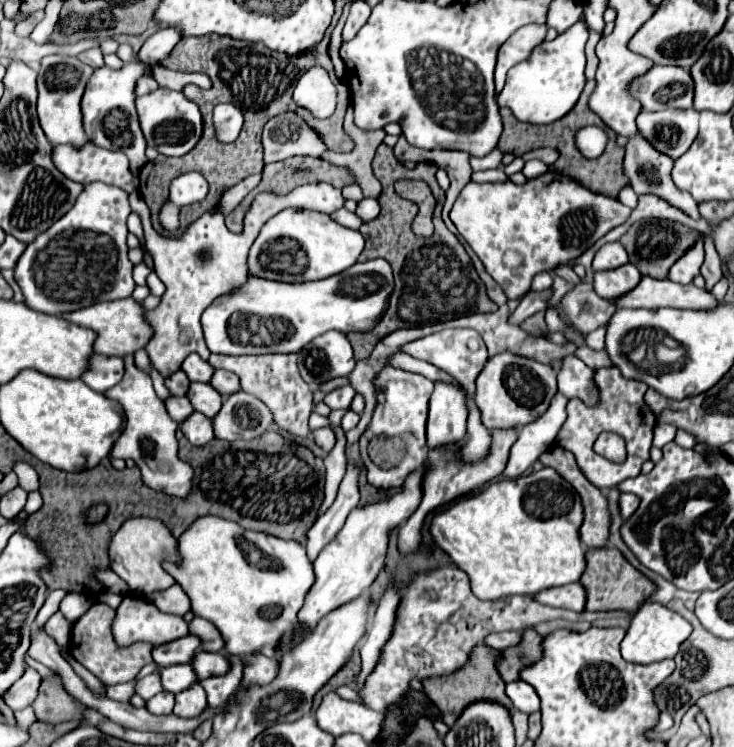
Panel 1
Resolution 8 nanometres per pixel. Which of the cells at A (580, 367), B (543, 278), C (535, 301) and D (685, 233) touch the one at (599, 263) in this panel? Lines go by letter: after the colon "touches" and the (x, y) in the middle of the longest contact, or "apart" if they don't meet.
A: apart
B: apart
C: apart
D: touches (625, 250)

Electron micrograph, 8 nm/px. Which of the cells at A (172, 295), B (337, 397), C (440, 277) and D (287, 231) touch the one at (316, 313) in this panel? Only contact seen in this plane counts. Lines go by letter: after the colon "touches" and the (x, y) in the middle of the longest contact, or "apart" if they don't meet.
A: touches (212, 302)
B: apart
C: touches (389, 295)
D: touches (302, 280)

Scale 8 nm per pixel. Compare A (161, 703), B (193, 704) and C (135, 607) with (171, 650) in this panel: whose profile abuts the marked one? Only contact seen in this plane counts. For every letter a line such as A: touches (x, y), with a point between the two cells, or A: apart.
A: apart
B: apart
C: touches (171, 640)

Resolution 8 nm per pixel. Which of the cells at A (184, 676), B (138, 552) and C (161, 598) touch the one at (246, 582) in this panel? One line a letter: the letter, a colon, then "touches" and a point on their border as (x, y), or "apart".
A: apart
B: touches (171, 561)
C: touches (185, 594)

